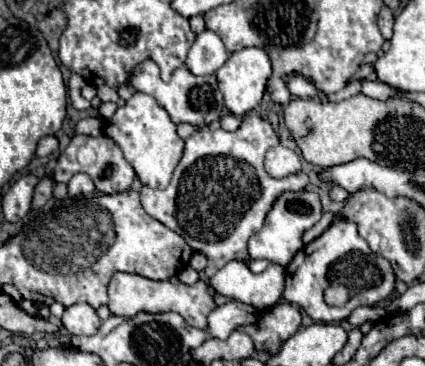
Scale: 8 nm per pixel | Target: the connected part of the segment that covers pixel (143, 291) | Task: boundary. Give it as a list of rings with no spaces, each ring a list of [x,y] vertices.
[[[116,272],[110,286],[108,286],[108,308],[116,316],[132,318],[138,312],[158,314],[164,312],[178,312],[188,326],[198,330],[208,330],[208,314],[216,308],[214,296],[210,292],[210,286],[204,280],[198,280],[196,284],[188,286],[178,280],[150,280],[138,274],[124,274]]]

